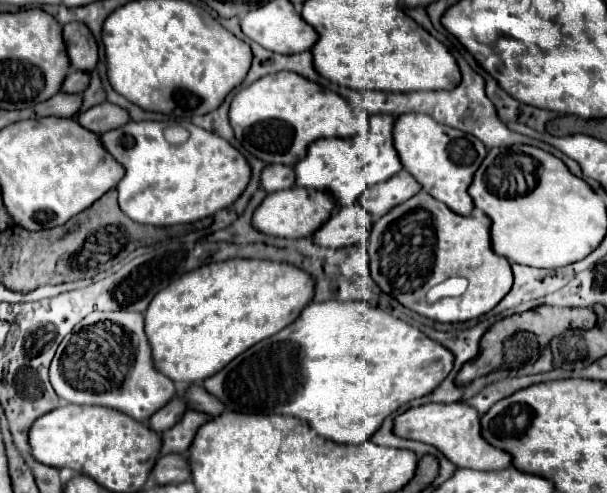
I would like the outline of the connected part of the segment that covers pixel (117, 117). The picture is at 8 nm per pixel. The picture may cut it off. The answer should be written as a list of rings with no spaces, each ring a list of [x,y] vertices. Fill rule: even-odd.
[[[103,102],[99,106],[93,106],[77,114],[77,122],[95,134],[103,134],[103,132],[109,132],[111,128],[123,126],[127,120],[129,120],[129,114],[123,108],[109,102]]]

